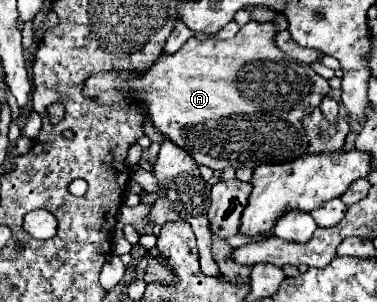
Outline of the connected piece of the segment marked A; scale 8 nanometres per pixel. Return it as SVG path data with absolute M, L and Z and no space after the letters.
M248 21L238 33L236 37L232 39L204 39L204 41L198 41L196 37L188 39L176 53L172 55L166 55L162 53L158 57L158 61L154 61L146 73L132 73L132 71L108 71L108 73L94 73L94 77L88 77L88 81L84 83L84 95L86 97L92 97L94 101L98 101L98 105L120 105L120 107L138 107L152 123L158 131L162 131L162 135L166 135L172 143L180 145L186 153L190 153L196 163L200 165L206 165L214 171L222 171L226 169L228 165L234 167L234 169L240 169L240 167L248 167L248 169L254 169L258 165L266 165L266 163L284 163L284 161L294 161L296 157L302 157L306 147L308 147L308 137L304 135L302 131L302 119L306 115L310 115L312 111L312 91L314 91L314 107L320 105L322 97L330 93L328 89L328 81L324 77L320 77L318 73L314 73L310 69L310 65L306 63L300 63L300 61L294 61L290 57L286 57L276 45L274 45L274 35L276 35L276 29L272 23L256 23L256 21Z

